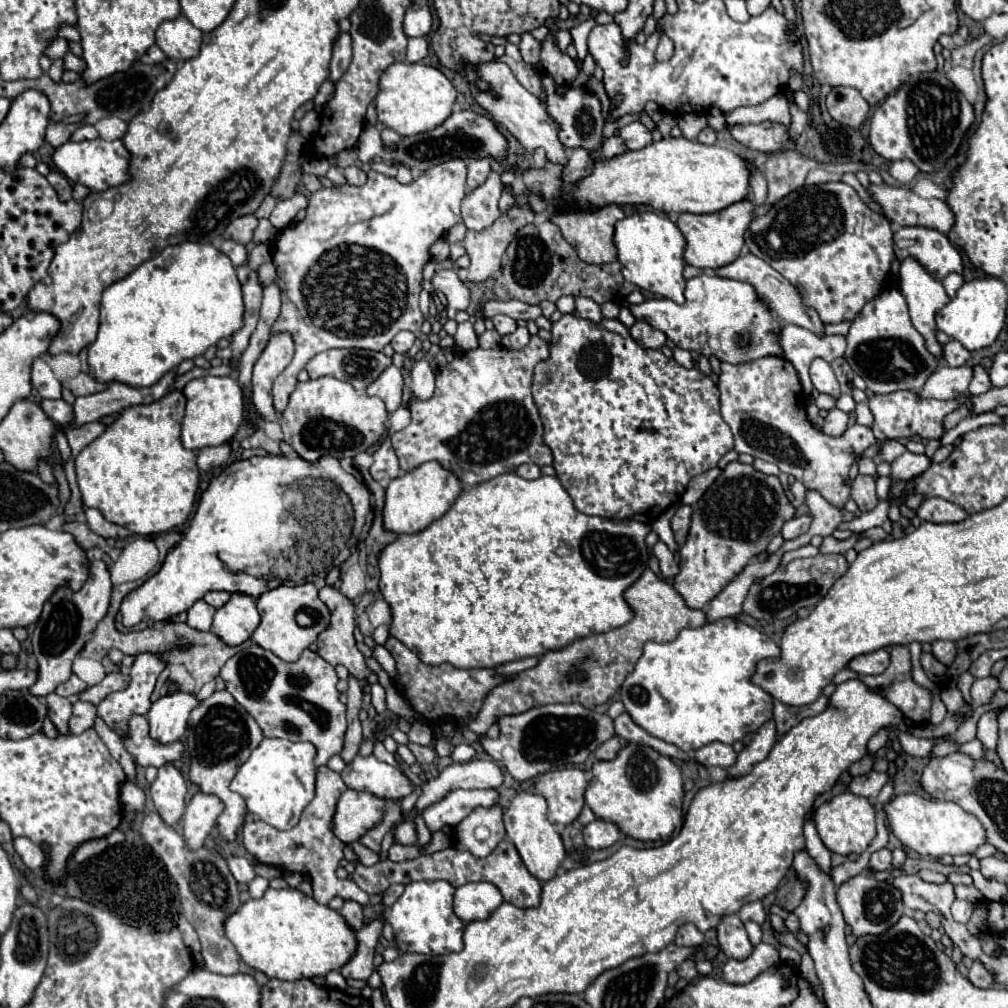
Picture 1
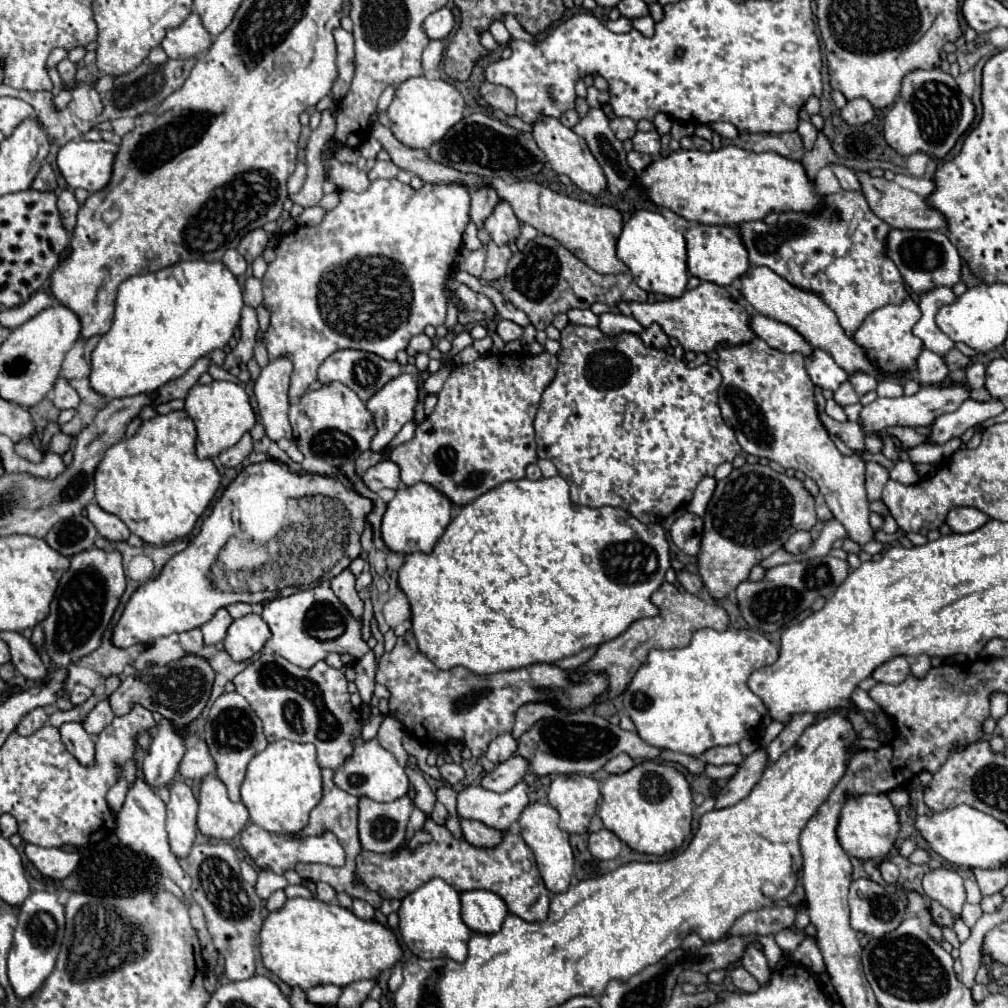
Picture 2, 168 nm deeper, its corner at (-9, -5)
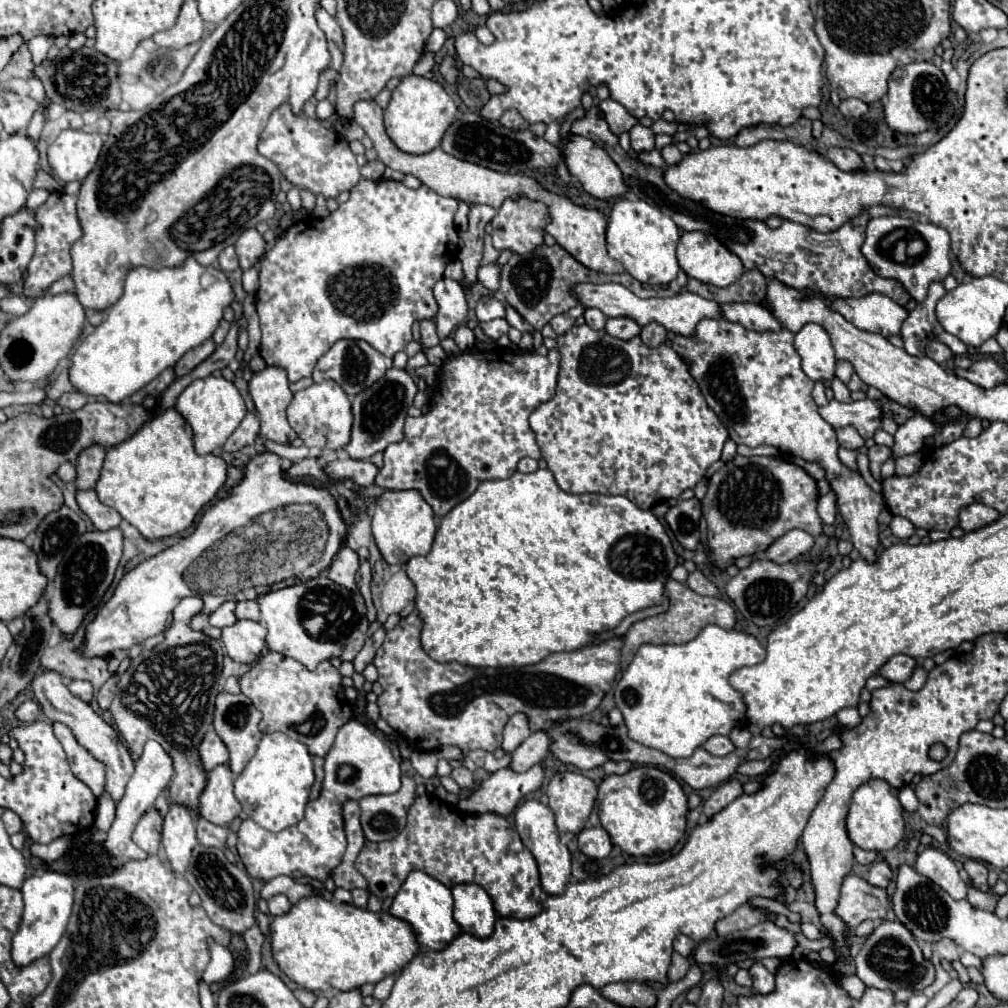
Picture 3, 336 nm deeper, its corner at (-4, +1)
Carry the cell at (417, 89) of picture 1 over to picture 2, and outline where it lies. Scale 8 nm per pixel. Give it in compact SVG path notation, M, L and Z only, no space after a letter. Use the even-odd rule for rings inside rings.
M416 76L408 78L396 88L394 100L388 108L388 118L392 122L390 128L394 136L402 144L410 148L428 150L456 122L462 120L462 112L464 112L464 98L452 84L448 84L446 80L428 80L426 76Z

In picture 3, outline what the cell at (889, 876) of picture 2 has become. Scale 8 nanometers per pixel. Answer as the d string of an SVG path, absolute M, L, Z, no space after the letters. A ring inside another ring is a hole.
M875 862L867 872L867 882L879 888L887 888L891 878L893 878L893 872L885 862Z

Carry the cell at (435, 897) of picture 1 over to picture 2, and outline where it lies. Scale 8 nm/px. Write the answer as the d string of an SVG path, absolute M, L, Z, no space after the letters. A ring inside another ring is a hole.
M432 878L418 890L410 892L398 910L400 934L408 950L418 958L452 958L464 962L468 954L470 928L460 918L460 894L440 878Z

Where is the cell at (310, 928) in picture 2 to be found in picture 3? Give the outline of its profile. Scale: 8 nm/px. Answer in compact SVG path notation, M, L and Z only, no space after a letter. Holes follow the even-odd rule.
M319 896L303 898L283 916L271 922L271 948L279 968L309 992L329 988L347 992L363 984L377 984L391 974L399 974L419 952L415 932L409 922L387 912L369 912Z

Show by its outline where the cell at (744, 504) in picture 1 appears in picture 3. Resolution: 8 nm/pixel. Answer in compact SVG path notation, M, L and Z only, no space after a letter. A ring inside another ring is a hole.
M735 456L709 480L709 490L703 498L703 518L707 520L707 542L715 556L715 564L725 568L739 556L751 556L767 550L771 542L793 528L805 530L811 536L823 532L823 522L817 514L819 490L817 482L795 462L771 456Z

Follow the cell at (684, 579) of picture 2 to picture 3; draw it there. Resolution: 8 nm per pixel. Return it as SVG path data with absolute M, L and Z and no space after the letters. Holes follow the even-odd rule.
M695 570L695 572L689 574L687 586L689 586L691 590L695 590L697 594L703 594L703 596L717 596L717 594L719 594L717 586L715 586L703 572L699 572L699 570Z

